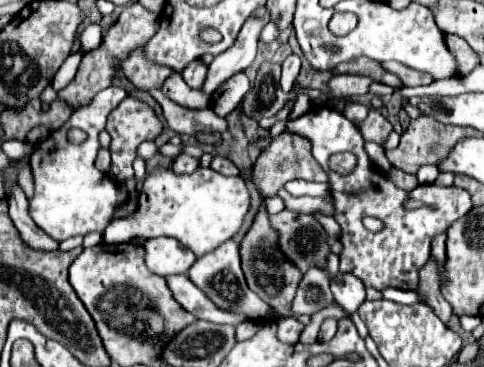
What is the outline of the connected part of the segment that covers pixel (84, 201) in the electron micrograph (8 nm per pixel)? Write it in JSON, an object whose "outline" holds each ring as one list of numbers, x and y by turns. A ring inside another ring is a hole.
{"outline":[[109,86,101,90,91,106,83,106,51,136,39,144,35,144,35,152,31,154,31,170,35,178,35,196,29,200,31,218,39,228,43,228,51,238,63,242,71,236,87,236,97,232,103,236,109,222,115,220,117,210,127,202,129,194,107,174,95,168,95,158,101,150,99,134,105,130,105,120,113,106,117,106,127,92,117,86],[71,128,81,128,87,132,87,140,79,146,67,140,67,132]]}

